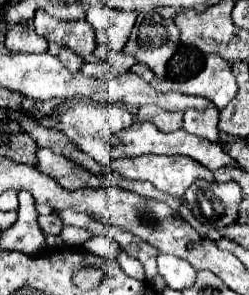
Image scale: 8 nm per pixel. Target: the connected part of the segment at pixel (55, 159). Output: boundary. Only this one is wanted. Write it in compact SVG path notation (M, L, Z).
M38 149L36 151L36 169L50 175L60 187L68 191L78 191L78 189L100 189L108 187L102 175L94 175L86 171L82 165L66 159L64 155L54 153L52 149Z

